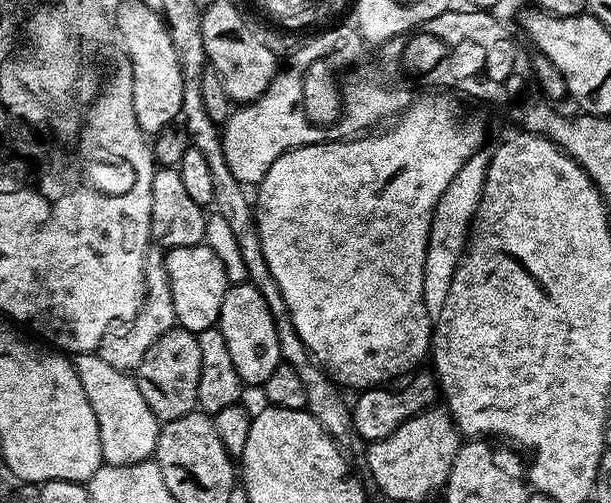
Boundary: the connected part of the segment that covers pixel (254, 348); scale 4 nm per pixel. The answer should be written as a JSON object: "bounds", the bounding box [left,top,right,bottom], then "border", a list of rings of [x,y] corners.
{"bounds":[217,282,281,386],"border":[[[249,282],[231,284],[225,294],[225,302],[221,302],[217,327],[221,334],[225,334],[225,346],[229,346],[233,366],[237,366],[237,374],[244,385],[262,386],[269,374],[273,374],[273,370],[277,370],[281,363],[281,347],[273,314],[269,314],[269,306],[265,298],[261,298],[261,290],[257,290]]]}

